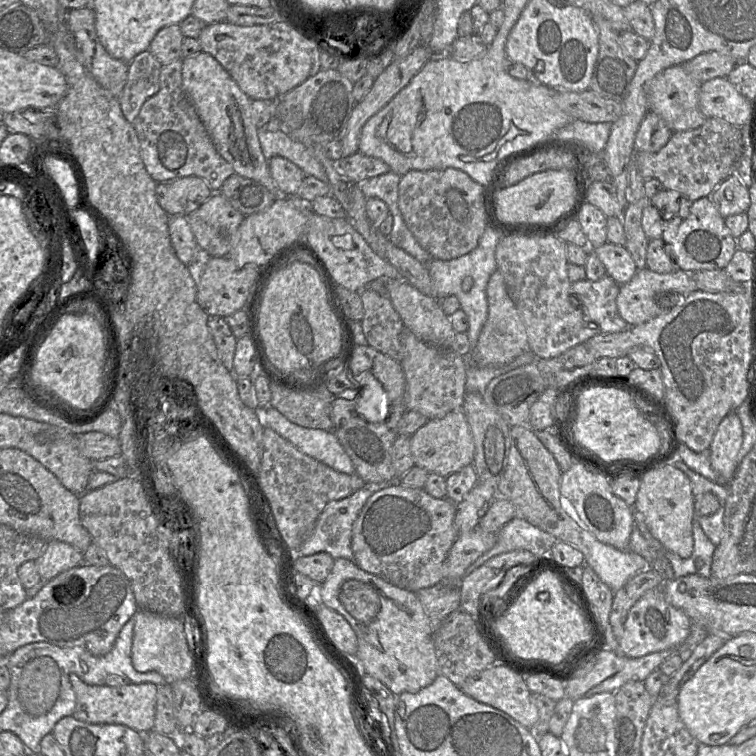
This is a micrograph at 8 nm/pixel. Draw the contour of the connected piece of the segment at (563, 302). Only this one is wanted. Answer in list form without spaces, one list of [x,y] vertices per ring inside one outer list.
[[[503,236],[497,245],[495,257],[498,270],[525,326],[529,349],[537,359],[558,357],[601,333],[577,296],[572,294],[566,243],[557,236]]]

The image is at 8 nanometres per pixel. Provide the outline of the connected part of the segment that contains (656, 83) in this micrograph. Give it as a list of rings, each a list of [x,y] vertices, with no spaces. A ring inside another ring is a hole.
[[[682,65],[664,69],[645,84],[649,111],[661,117],[672,132],[693,130],[700,127],[707,119],[699,108],[701,84],[689,75]]]

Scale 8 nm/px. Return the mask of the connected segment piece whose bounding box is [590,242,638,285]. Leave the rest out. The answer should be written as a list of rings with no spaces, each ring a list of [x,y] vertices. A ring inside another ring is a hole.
[[[606,242],[593,250],[603,263],[606,274],[619,285],[629,282],[637,272],[635,262],[625,246]]]

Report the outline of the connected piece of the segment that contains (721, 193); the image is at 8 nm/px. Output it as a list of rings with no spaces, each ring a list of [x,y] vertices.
[[[736,174],[723,180],[712,192],[710,199],[724,219],[746,213],[750,206],[749,188]]]

